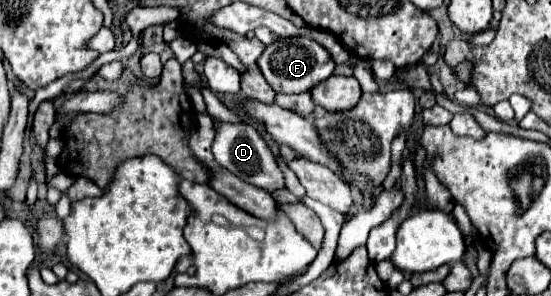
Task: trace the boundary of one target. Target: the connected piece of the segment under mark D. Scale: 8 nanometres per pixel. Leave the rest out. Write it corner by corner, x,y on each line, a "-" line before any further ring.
214,120
214,122
216,122
216,126
214,126
216,138
212,144
212,152
214,152
214,158
220,166
230,170
238,178
246,180
248,184
254,184
254,186
264,188
268,192
284,188
284,176
276,164
276,158
270,152
268,144
262,140
262,136
256,132
254,126
250,126
250,124
226,124
220,120

